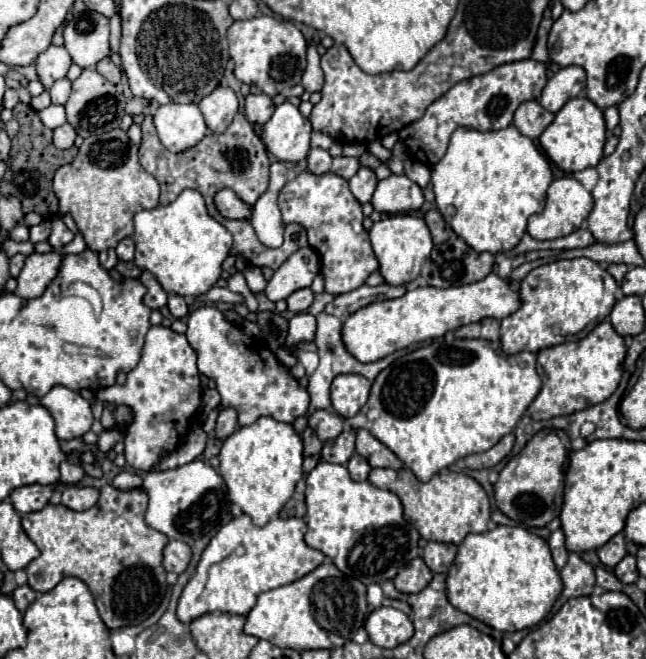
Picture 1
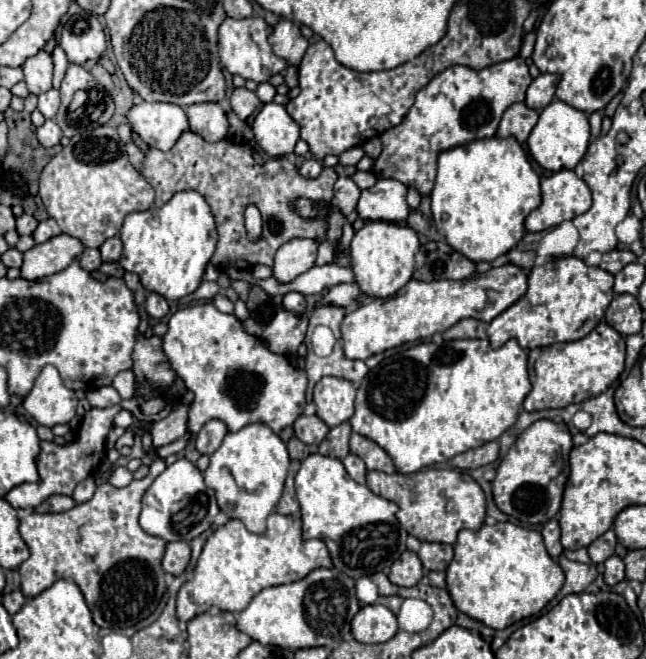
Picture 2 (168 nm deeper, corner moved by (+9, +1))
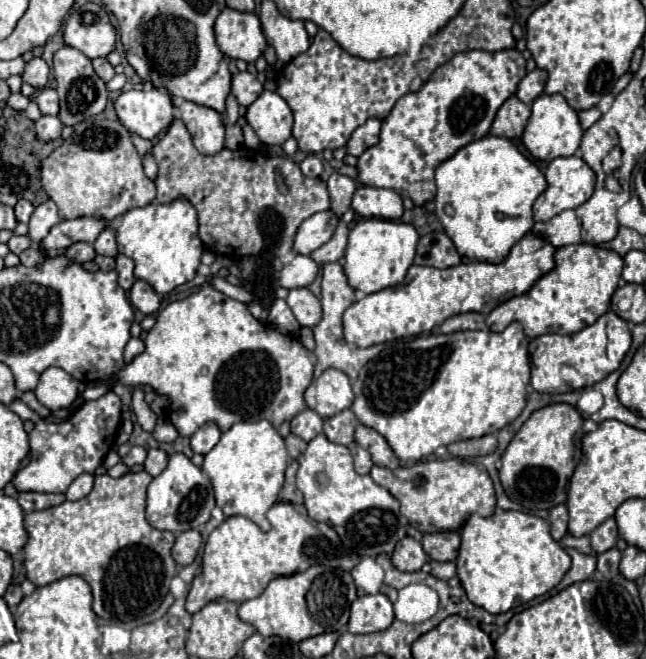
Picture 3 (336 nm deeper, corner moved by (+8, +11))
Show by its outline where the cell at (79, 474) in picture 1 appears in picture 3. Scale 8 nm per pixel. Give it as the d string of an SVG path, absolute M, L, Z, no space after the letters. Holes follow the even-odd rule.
M109 390L97 400L83 402L67 422L53 424L43 420L37 412L33 412L17 398L9 408L21 420L31 420L35 424L35 428L29 434L31 462L21 468L13 478L17 492L67 492L69 484L79 474L93 474L97 466L103 464L103 458L109 452L109 440L111 448L115 444L115 436L121 424L121 406L123 404L119 396Z

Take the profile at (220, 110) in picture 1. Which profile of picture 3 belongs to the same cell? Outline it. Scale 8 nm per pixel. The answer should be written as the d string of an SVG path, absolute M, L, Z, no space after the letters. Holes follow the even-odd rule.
M183 102L179 106L179 114L183 124L193 136L195 148L203 156L211 156L215 152L223 150L223 140L225 140L225 126L219 116L219 112L193 104L193 102Z

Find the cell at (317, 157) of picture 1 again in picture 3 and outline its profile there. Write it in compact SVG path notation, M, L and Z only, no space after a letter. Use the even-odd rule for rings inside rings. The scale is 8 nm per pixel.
M309 154L301 164L299 164L301 172L307 176L307 178L319 178L319 174L323 172L323 164L321 160L315 156L315 154Z

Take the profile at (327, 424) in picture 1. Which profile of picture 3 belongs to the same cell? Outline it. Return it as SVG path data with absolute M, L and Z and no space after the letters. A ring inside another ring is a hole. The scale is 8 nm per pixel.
M305 408L303 412L299 412L293 420L291 420L291 432L295 436L299 436L301 440L309 442L313 440L317 434L323 432L323 420L317 412Z

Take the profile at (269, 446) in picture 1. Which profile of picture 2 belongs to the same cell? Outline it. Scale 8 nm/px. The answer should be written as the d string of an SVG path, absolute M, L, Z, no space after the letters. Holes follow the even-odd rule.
M264 422L248 424L238 432L228 432L220 448L210 456L210 466L204 472L206 484L216 492L218 506L230 518L242 520L250 532L262 534L266 518L278 504L288 474L290 456L286 442L274 434Z

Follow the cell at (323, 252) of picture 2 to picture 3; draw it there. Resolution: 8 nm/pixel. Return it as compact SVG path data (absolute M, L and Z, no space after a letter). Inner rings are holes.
M335 172L327 180L327 190L331 196L331 210L337 216L343 216L343 212L351 206L351 198L357 190L357 182L353 178L347 178Z

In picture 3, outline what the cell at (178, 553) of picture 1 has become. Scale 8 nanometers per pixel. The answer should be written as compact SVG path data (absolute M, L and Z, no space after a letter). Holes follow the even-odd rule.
M187 530L177 536L173 546L173 558L179 566L187 566L195 560L201 546L201 534L197 530Z

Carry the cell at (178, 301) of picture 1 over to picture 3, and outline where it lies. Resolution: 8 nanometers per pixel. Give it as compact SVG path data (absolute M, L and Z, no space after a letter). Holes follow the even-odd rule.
M135 280L135 284L129 290L129 300L143 314L155 314L159 310L159 296L143 280Z

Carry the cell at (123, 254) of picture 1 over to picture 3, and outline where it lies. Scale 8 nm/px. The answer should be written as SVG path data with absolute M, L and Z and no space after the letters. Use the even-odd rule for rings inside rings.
M105 228L97 240L93 242L93 248L97 254L103 256L117 256L117 242L115 242L115 230L113 228Z

